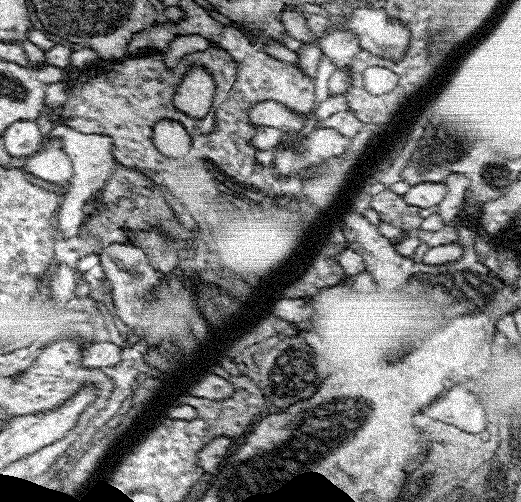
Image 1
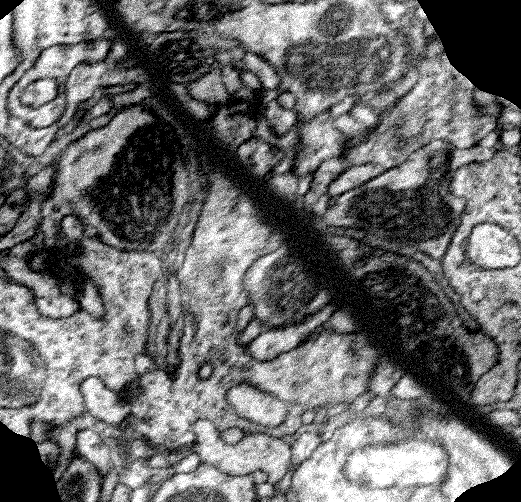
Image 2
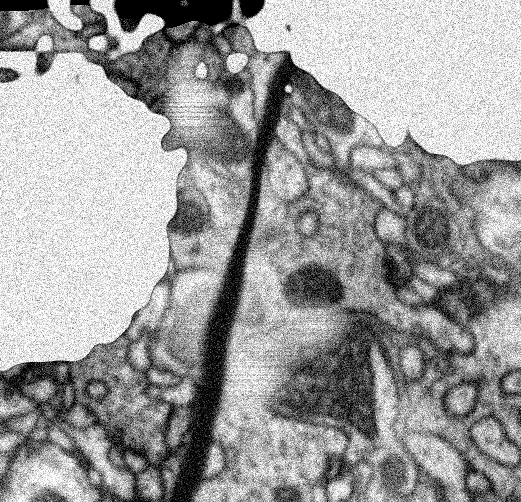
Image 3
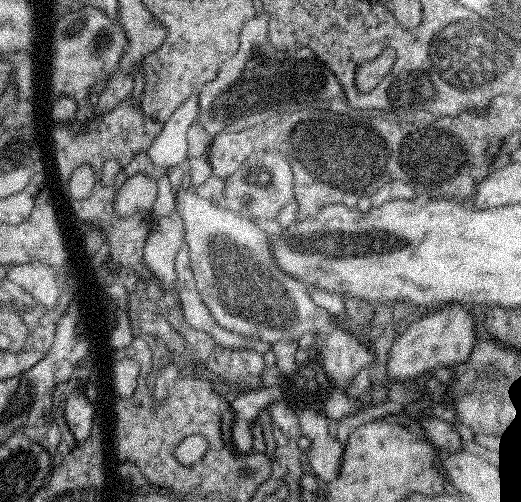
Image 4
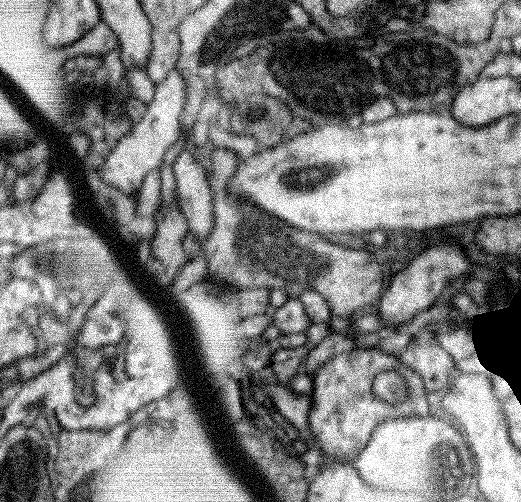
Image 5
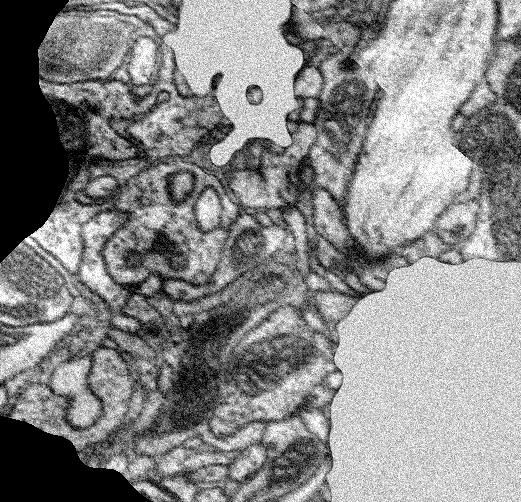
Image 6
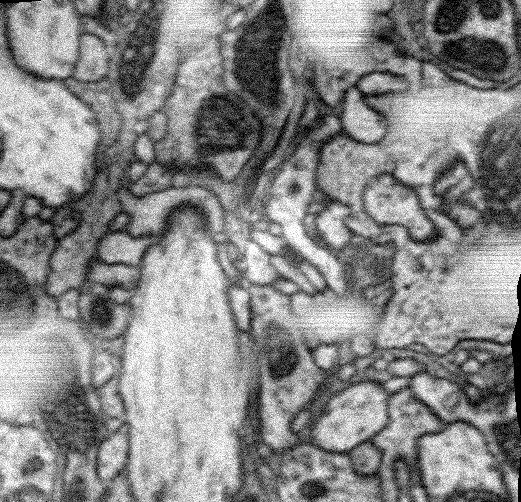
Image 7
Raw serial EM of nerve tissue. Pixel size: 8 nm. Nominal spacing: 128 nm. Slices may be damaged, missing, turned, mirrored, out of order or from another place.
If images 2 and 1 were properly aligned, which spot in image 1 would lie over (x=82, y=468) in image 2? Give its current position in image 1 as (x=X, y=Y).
(x=10, y=93)

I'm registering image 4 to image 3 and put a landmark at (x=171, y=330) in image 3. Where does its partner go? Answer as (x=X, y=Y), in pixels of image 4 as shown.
(x=288, y=292)

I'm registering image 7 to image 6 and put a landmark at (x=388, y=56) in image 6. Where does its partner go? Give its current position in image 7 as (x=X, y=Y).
(x=217, y=460)

